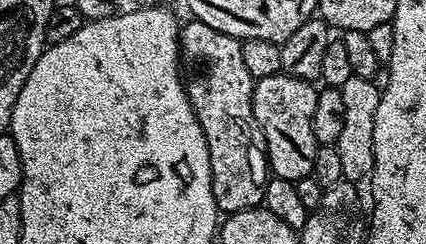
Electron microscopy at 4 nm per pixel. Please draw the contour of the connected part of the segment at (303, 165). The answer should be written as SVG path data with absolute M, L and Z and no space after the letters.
M277 73L254 83L254 118L266 146L268 169L273 176L296 182L313 174L318 140L312 135L312 115L316 112L318 89L304 79Z

